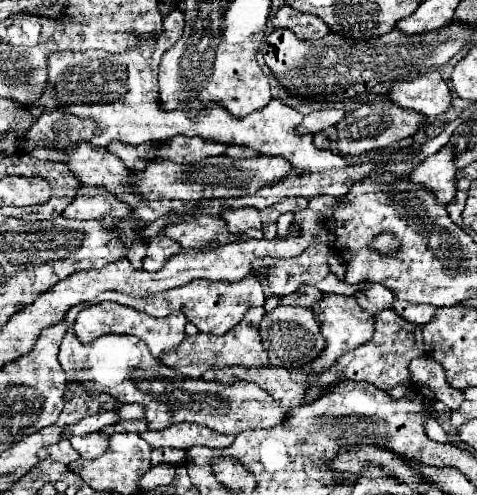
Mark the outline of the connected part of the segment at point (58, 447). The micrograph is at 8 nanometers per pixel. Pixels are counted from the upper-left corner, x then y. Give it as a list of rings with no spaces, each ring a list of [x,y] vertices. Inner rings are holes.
[[[62,439],[60,443],[42,447],[42,449],[38,451],[38,457],[40,457],[40,459],[62,461],[62,463],[72,463],[72,461],[76,461],[80,455],[78,455],[78,451],[74,451],[74,447],[70,445],[68,439]]]

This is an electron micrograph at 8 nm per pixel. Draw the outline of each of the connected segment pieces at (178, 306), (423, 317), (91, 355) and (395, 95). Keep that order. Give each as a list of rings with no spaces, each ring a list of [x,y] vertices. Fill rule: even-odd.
[[[254,273],[246,275],[246,279],[240,279],[238,283],[194,279],[182,287],[176,287],[174,291],[162,291],[162,295],[148,295],[142,299],[134,299],[130,295],[120,295],[120,297],[122,297],[120,299],[122,305],[136,307],[138,311],[146,311],[148,315],[154,317],[166,317],[174,311],[182,311],[188,317],[188,321],[194,321],[202,333],[214,333],[214,335],[226,333],[242,319],[248,307],[262,307],[266,301],[262,283]]]
[[[394,301],[394,307],[392,307],[394,311],[398,311],[398,313],[402,313],[402,317],[408,321],[412,321],[412,323],[420,323],[420,325],[426,325],[432,317],[434,317],[434,311],[438,309],[438,307],[434,307],[434,305],[412,305],[412,303],[408,303],[408,301]]]
[[[70,327],[62,347],[60,347],[60,363],[62,369],[68,375],[68,381],[76,381],[84,387],[84,391],[92,393],[108,393],[114,399],[122,401],[122,403],[142,403],[146,407],[146,415],[144,419],[150,423],[150,429],[164,429],[168,425],[174,423],[200,423],[210,427],[216,433],[222,435],[240,435],[242,431],[250,431],[250,429],[270,429],[276,425],[286,423],[286,415],[282,411],[282,405],[278,405],[276,399],[270,399],[270,395],[266,395],[266,391],[262,391],[262,387],[258,387],[256,383],[250,381],[238,381],[232,385],[224,385],[224,383],[214,383],[214,381],[204,381],[204,379],[192,379],[182,375],[178,369],[168,367],[158,363],[150,351],[146,349],[146,343],[142,343],[138,337],[132,335],[102,335],[98,339],[94,339],[92,343],[82,345],[74,333],[74,329]]]
[[[428,71],[408,81],[400,81],[390,89],[392,101],[400,107],[422,111],[428,117],[446,113],[452,107],[450,89],[438,71]]]

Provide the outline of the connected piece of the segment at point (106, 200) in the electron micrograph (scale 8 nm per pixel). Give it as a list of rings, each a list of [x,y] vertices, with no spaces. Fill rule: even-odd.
[[[86,187],[78,189],[78,195],[64,209],[62,217],[66,219],[104,219],[106,215],[114,215],[114,219],[126,219],[132,215],[132,207],[120,201],[110,191],[102,191],[102,187]]]

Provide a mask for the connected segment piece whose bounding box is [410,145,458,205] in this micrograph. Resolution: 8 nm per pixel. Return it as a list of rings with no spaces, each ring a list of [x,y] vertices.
[[[442,147],[438,153],[416,165],[416,169],[410,173],[410,181],[422,183],[424,187],[432,189],[442,205],[450,203],[456,193],[454,177],[458,173],[458,167],[452,163],[452,159],[452,147]]]

